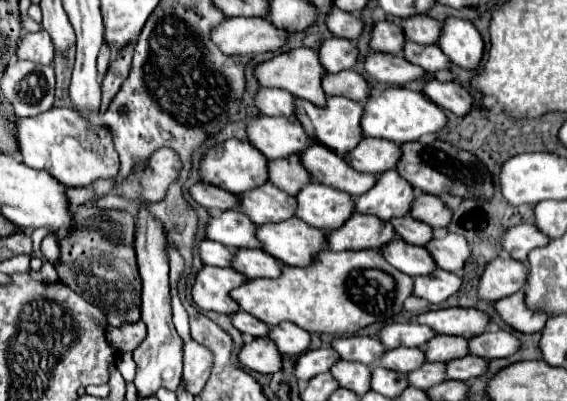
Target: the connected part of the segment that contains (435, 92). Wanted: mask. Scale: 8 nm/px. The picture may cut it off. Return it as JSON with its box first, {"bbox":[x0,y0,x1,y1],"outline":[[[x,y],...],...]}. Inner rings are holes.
{"bbox":[425,80,473,116],"outline":[[[429,80],[425,84],[425,94],[441,108],[451,110],[457,116],[465,116],[473,108],[473,96],[469,90],[455,82],[439,82],[439,80]]]}

